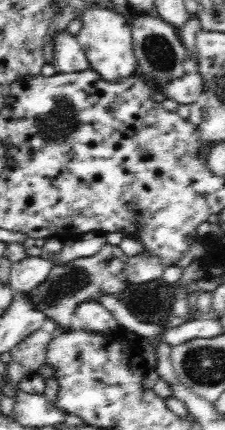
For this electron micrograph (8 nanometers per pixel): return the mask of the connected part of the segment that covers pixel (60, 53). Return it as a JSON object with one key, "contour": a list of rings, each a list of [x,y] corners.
{"contour":[[[67,30],[54,33],[53,66],[59,72],[79,72],[90,67],[88,58],[77,40],[77,36]]]}

